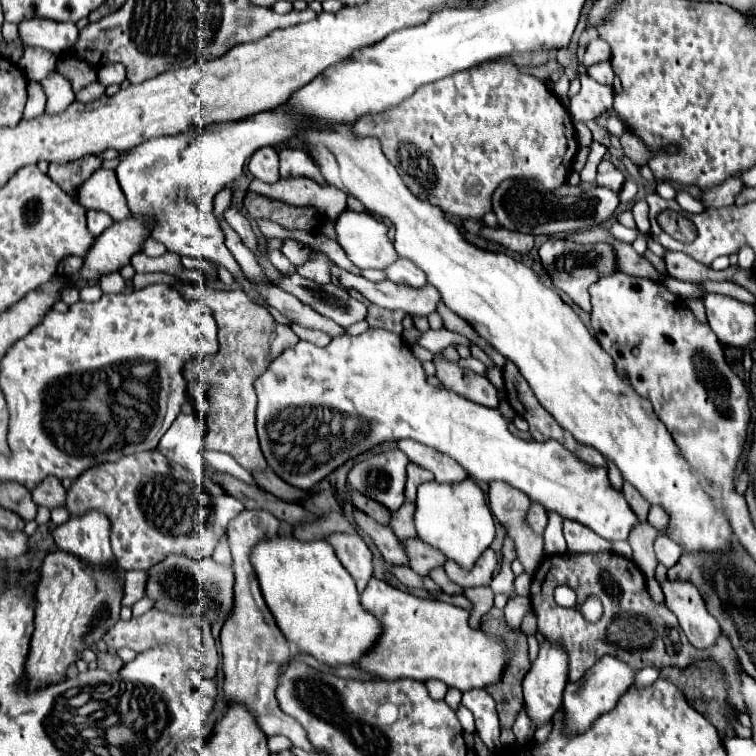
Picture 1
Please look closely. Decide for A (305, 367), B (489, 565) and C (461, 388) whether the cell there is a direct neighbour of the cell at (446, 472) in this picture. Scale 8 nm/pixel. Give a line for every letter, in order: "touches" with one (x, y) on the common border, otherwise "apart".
A: touches (437, 450)
B: apart
C: apart

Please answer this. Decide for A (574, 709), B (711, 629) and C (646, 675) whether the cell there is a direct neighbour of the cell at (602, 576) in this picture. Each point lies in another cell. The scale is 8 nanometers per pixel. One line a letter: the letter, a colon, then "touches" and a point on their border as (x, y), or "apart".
A: touches (600, 659)
B: touches (685, 634)
C: touches (647, 666)

